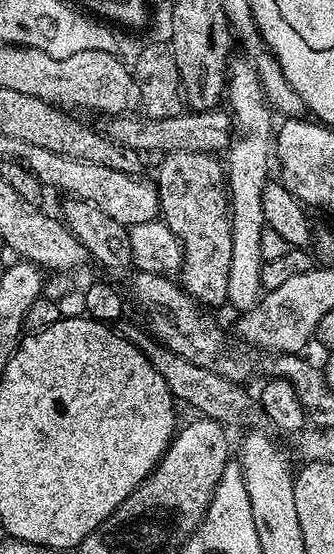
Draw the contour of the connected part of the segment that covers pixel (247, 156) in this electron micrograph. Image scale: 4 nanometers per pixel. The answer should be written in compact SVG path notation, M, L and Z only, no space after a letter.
M236 57L230 63L227 75L225 102L238 131L225 154L225 190L229 195L231 235L233 236L233 260L229 264L229 292L227 302L236 306L236 311L251 310L259 303L263 285L261 268L261 232L267 225L265 212L261 208L261 196L269 181L267 165L273 162L273 111L267 104L255 68L246 57Z

